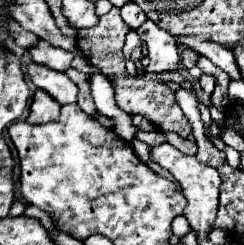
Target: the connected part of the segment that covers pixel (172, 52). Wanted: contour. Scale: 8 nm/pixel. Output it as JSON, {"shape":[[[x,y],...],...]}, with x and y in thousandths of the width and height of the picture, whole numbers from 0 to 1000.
{"shape":[[[598,86],[582,110],[557,118],[582,176],[607,208],[607,273],[590,273],[598,298],[631,290],[680,290],[680,282],[730,282],[730,184],[713,151],[656,110],[639,110],[623,86]]]}

